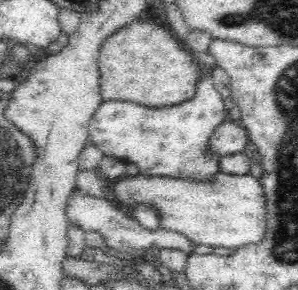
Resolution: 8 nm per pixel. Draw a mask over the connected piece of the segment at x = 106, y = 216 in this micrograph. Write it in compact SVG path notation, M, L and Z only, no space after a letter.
M77 188L67 198L65 214L70 228L81 229L85 232L98 232L103 237L103 247L106 250L138 254L141 251L148 252L150 247L157 246L159 249L175 248L191 254L189 247L194 245L188 238L177 232L162 228L153 231L147 230L130 213L115 208L109 201L88 196Z

